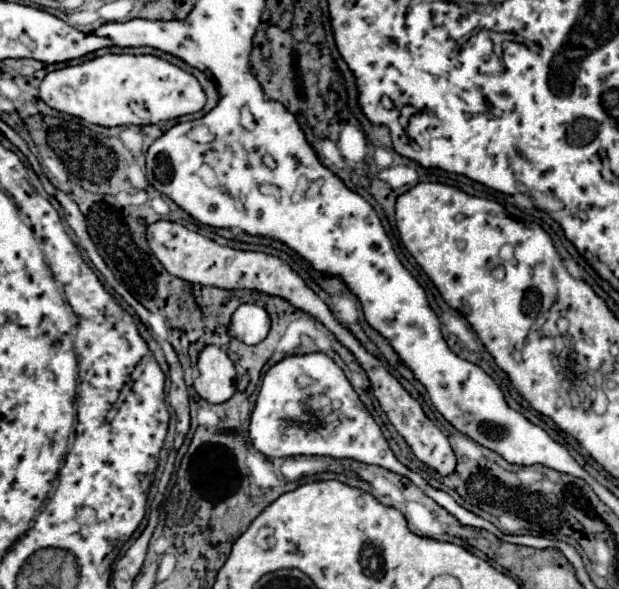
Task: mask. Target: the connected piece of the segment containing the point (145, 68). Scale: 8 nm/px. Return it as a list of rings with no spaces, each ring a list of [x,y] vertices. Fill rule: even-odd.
[[[102,55],[82,65],[52,71],[40,85],[40,99],[62,113],[102,127],[150,125],[198,113],[206,95],[194,75],[152,55]]]

